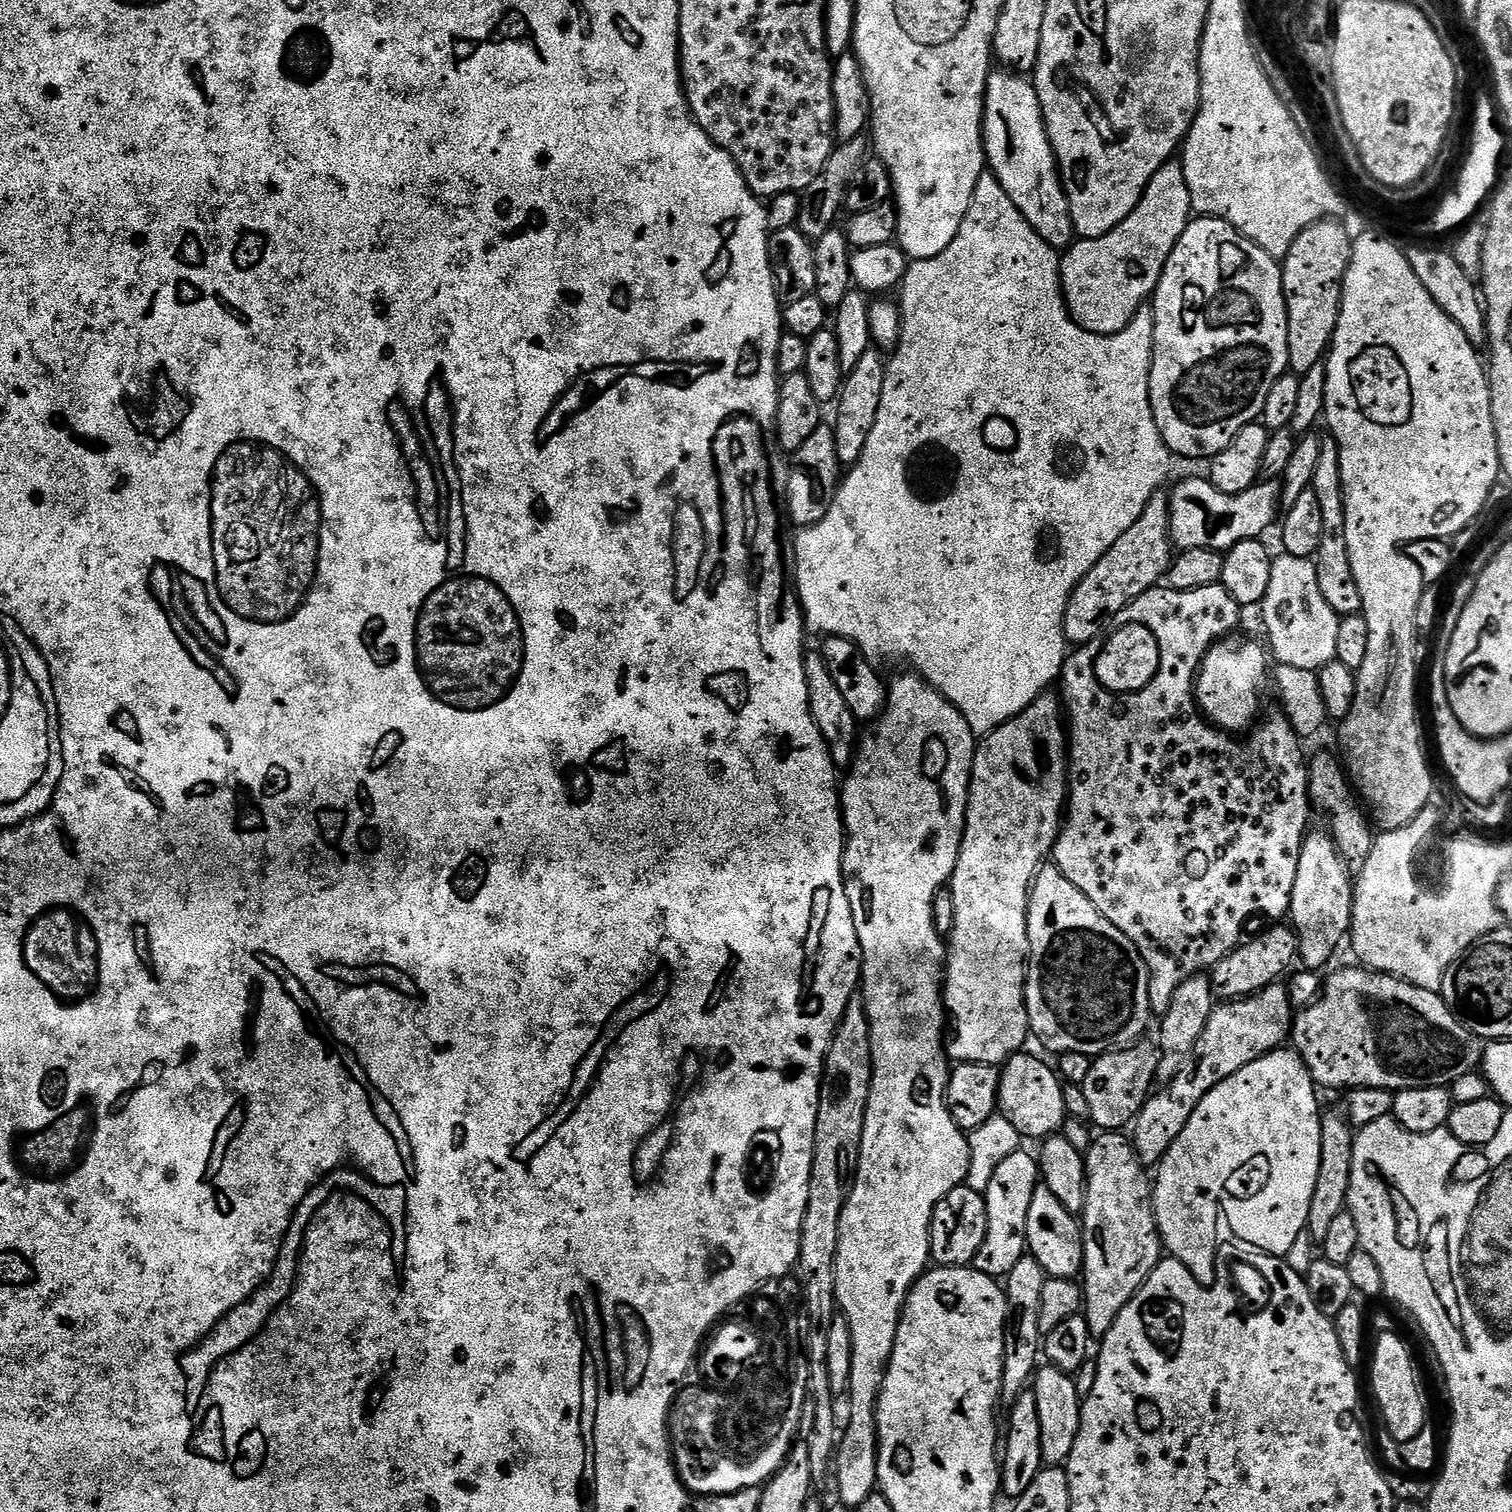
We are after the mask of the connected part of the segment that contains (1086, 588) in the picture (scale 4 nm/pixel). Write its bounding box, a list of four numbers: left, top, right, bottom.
[1064,491,1174,646]

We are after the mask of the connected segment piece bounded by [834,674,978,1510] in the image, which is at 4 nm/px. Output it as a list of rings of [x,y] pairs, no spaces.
[[[900,676],[889,683],[886,688],[886,703],[879,713],[878,719],[871,725],[872,733],[859,741],[856,758],[850,765],[848,777],[843,777],[840,794],[840,807],[844,814],[844,885],[846,898],[850,898],[850,910],[854,914],[854,930],[858,934],[858,942],[862,946],[864,962],[862,965],[862,1000],[868,1013],[868,1029],[870,1030],[870,1046],[872,1047],[872,1085],[870,1098],[866,1106],[866,1118],[862,1130],[862,1150],[856,1171],[856,1179],[852,1192],[848,1196],[846,1206],[842,1210],[840,1219],[840,1237],[836,1251],[836,1302],[839,1311],[846,1318],[850,1326],[850,1338],[854,1338],[854,1362],[850,1365],[850,1382],[846,1393],[848,1400],[848,1429],[843,1429],[838,1440],[838,1447],[834,1457],[834,1482],[840,1491],[839,1503],[848,1510],[855,1508],[870,1495],[877,1487],[876,1471],[878,1470],[878,1446],[876,1445],[876,1399],[884,1381],[884,1375],[890,1362],[890,1354],[894,1350],[894,1338],[900,1325],[900,1314],[904,1310],[904,1303],[912,1285],[924,1275],[930,1264],[930,1218],[934,1206],[950,1190],[961,1187],[968,1179],[970,1166],[970,1150],[968,1137],[957,1126],[948,1109],[948,1074],[950,1071],[950,1057],[946,1051],[946,1009],[944,1007],[944,977],[946,975],[946,944],[939,930],[935,928],[935,914],[932,907],[941,889],[951,881],[958,854],[964,837],[964,815],[968,809],[968,787],[972,777],[972,763],[976,757],[978,738],[970,730],[966,718],[962,718],[960,711],[932,687],[923,676]]]

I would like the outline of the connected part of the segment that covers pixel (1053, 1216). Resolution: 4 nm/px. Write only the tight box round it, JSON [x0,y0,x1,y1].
[1026,1182,1084,1280]

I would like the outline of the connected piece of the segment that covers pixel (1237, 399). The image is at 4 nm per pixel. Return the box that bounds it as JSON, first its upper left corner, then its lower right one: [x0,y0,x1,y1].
[1150,216,1289,460]

